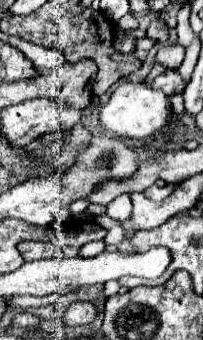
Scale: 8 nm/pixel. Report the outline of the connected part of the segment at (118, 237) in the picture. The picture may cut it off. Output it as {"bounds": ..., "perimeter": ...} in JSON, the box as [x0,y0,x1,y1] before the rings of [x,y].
{"bounds":[94,215,127,245],"perimeter":[[[107,215],[96,216],[94,217],[94,221],[96,221],[98,225],[109,229],[106,237],[104,238],[106,245],[118,245],[127,239],[127,234],[121,228],[118,221],[111,219]]]}

